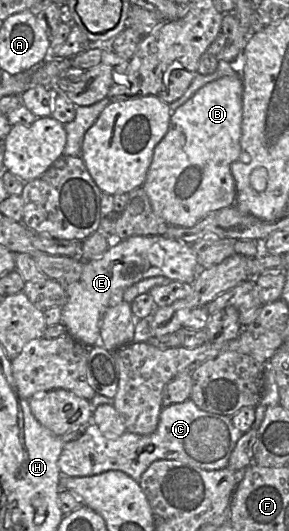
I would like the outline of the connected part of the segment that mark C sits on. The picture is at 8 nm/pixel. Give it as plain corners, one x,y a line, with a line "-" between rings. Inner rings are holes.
188,399
162,408
158,426
149,435
126,431
120,437
111,439
102,434
96,424
90,422
79,438
64,442
58,467
61,476
68,477
88,477
118,470
136,482
157,460
177,460
205,470
220,470
228,466
242,434
233,425
231,417
201,410

